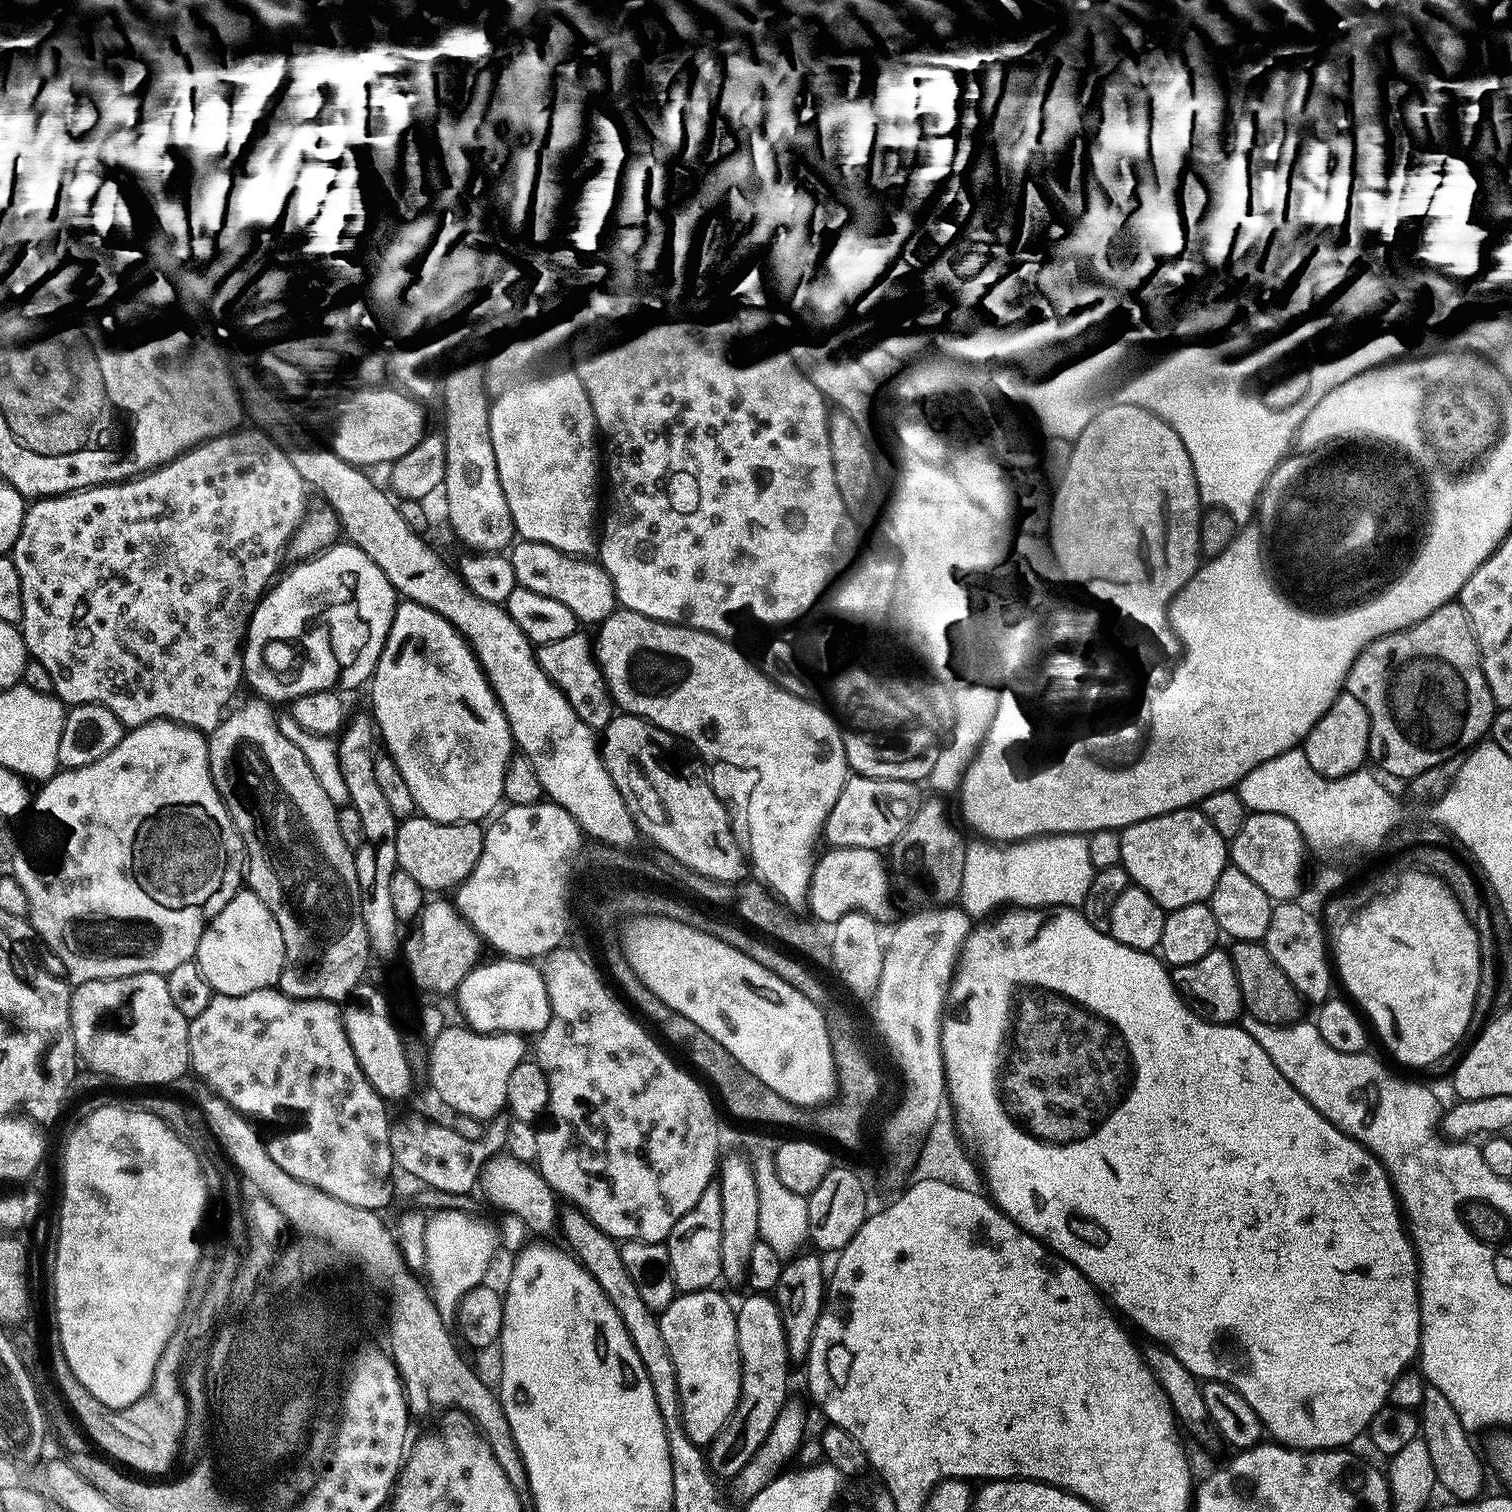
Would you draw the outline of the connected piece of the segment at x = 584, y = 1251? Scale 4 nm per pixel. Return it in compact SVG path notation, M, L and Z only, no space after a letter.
M565 1207L558 1216L558 1232L564 1235L564 1240L569 1244L571 1255L580 1261L580 1265L586 1269L602 1286L602 1294L610 1298L610 1306L618 1310L618 1318L622 1318L622 1326L626 1326L626 1334L630 1334L630 1342L634 1342L634 1350L638 1350L638 1358L642 1358L642 1366L646 1366L646 1378L650 1378L650 1386L654 1386L654 1402L658 1402L659 1414L663 1416L663 1426L667 1431L667 1440L672 1439L672 1428L680 1432L680 1436L688 1436L684 1423L681 1421L680 1391L678 1390L678 1374L674 1370L674 1358L670 1358L670 1350L666 1350L666 1338L662 1338L662 1330L657 1313L646 1306L642 1294L634 1287L634 1281L630 1279L630 1273L626 1266L622 1266L622 1254L620 1244L613 1240L580 1208Z

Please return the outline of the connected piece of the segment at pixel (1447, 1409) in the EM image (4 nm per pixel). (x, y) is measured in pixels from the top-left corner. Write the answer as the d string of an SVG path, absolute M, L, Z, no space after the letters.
M1428 1386L1425 1387L1418 1415L1422 1429L1422 1448L1430 1454L1437 1485L1441 1489L1445 1488L1452 1495L1449 1497L1457 1501L1471 1502L1477 1499L1485 1491L1484 1468L1480 1465L1480 1456L1476 1453L1475 1446L1472 1445L1473 1437L1464 1427L1464 1420L1458 1410L1450 1406L1450 1401L1446 1399L1446 1394L1442 1394L1442 1390Z

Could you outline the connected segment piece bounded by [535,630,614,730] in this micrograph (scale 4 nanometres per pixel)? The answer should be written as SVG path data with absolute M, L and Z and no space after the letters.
M577 630L566 638L558 638L558 642L539 645L535 649L536 663L562 690L562 694L570 702L570 706L594 730L603 730L612 721L614 705L609 697L608 688L604 685L604 675L594 657L594 644Z

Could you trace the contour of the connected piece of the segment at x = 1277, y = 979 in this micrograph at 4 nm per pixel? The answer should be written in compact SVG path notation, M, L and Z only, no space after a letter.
M1237 940L1231 946L1233 948L1230 948L1230 955L1234 974L1238 974L1238 986L1244 1003L1243 1011L1248 1016L1258 1018L1258 1022L1267 1024L1301 1023L1305 1019L1306 1001L1298 994L1298 990L1294 990L1290 978L1286 978L1286 974L1278 970L1274 958L1270 958L1263 943L1255 940Z

